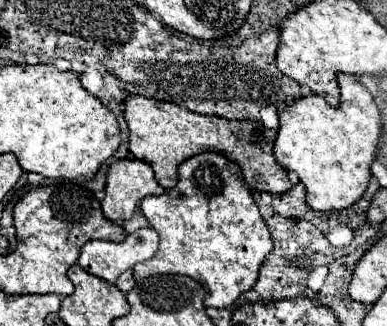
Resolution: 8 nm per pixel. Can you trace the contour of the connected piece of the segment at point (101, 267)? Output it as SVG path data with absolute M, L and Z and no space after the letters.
M138 229L130 233L120 243L110 241L88 241L82 251L78 265L108 283L116 283L116 279L132 269L136 263L144 263L152 259L158 251L158 233L148 229Z

